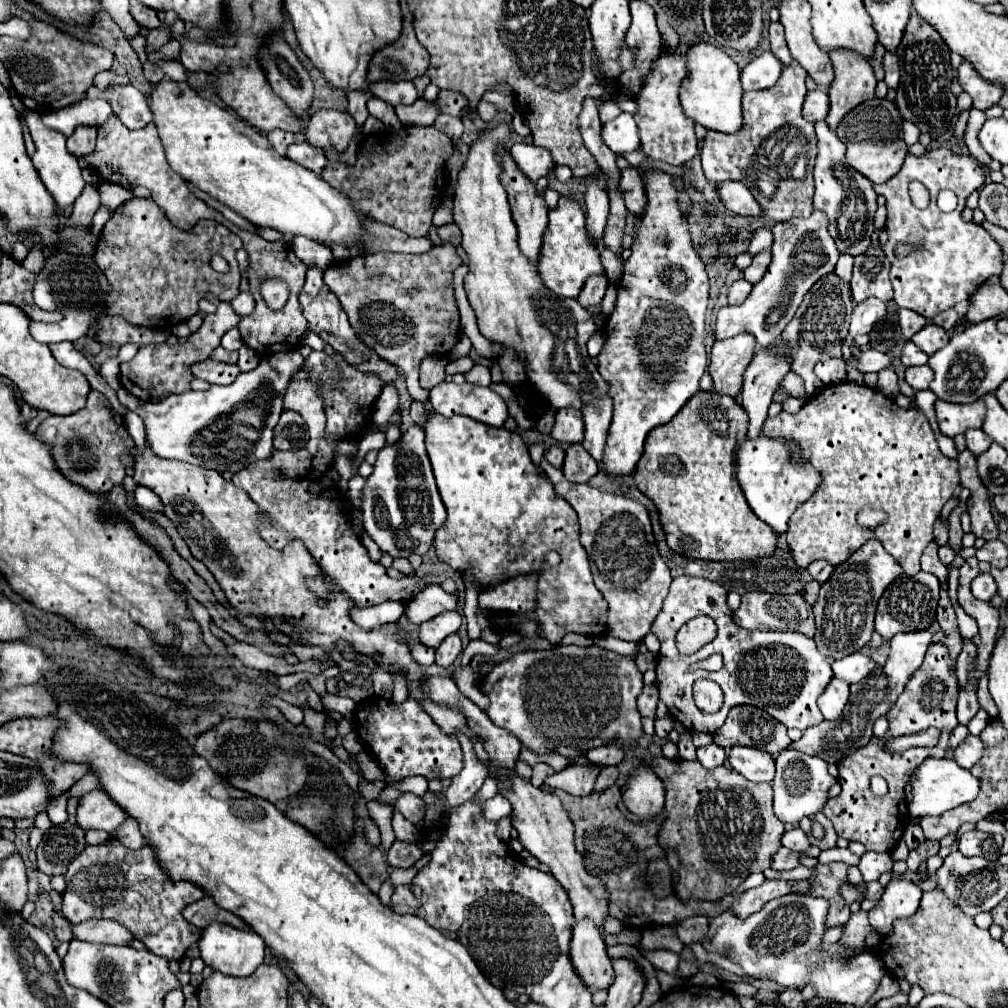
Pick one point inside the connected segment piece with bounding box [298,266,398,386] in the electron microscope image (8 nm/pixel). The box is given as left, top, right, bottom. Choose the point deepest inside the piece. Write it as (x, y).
(322, 309)

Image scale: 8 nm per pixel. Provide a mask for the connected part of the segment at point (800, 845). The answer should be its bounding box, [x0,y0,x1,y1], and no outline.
[780,828,810,852]

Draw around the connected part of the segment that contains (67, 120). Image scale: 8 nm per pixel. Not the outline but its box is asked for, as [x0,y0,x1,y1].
[42,98,112,136]

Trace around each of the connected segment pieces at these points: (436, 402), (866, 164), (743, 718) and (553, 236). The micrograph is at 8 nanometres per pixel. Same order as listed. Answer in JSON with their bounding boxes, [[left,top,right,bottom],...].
[[430,382,509,428],[836,98,908,184],[714,706,792,754],[538,196,604,298]]

